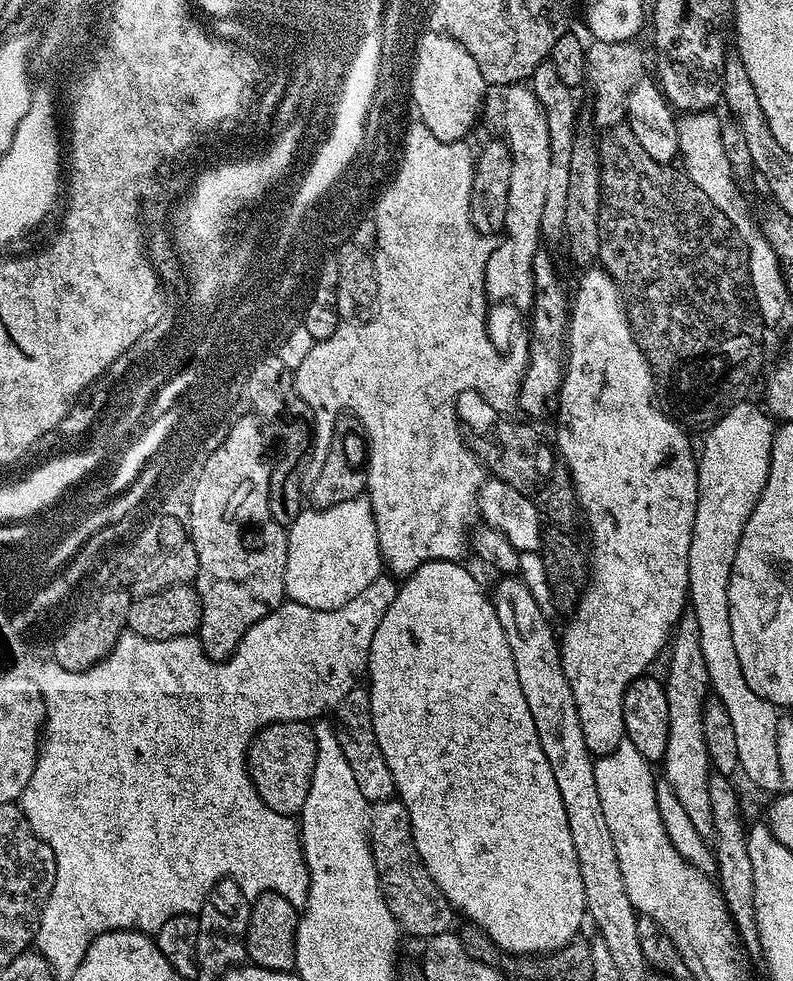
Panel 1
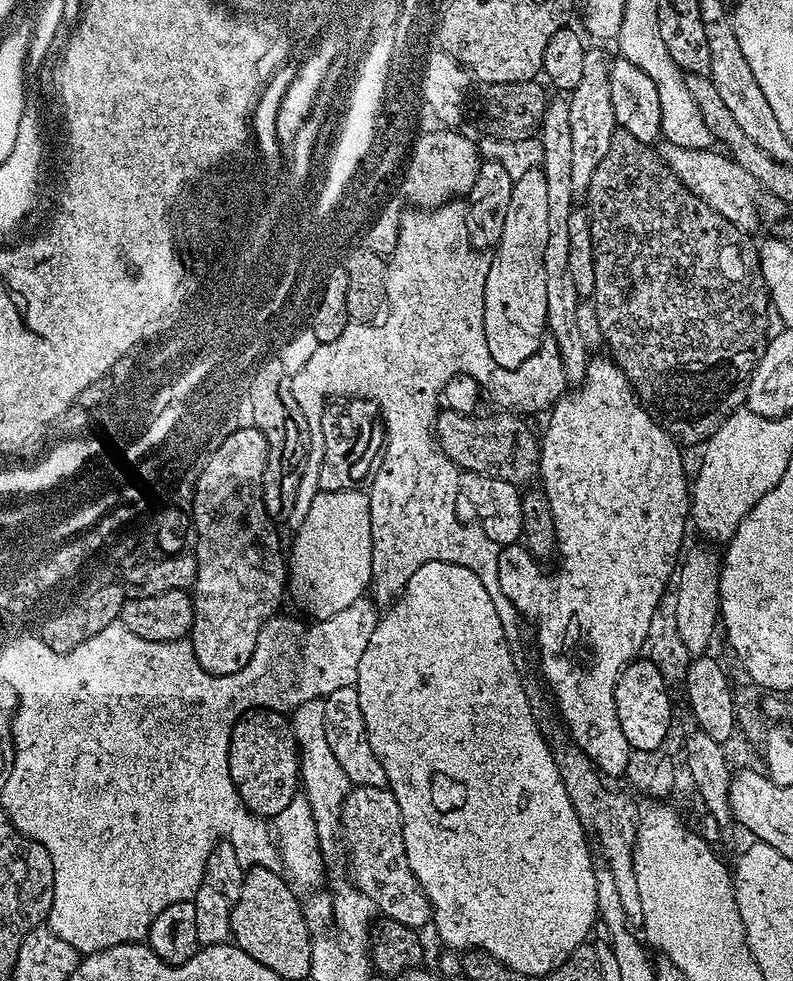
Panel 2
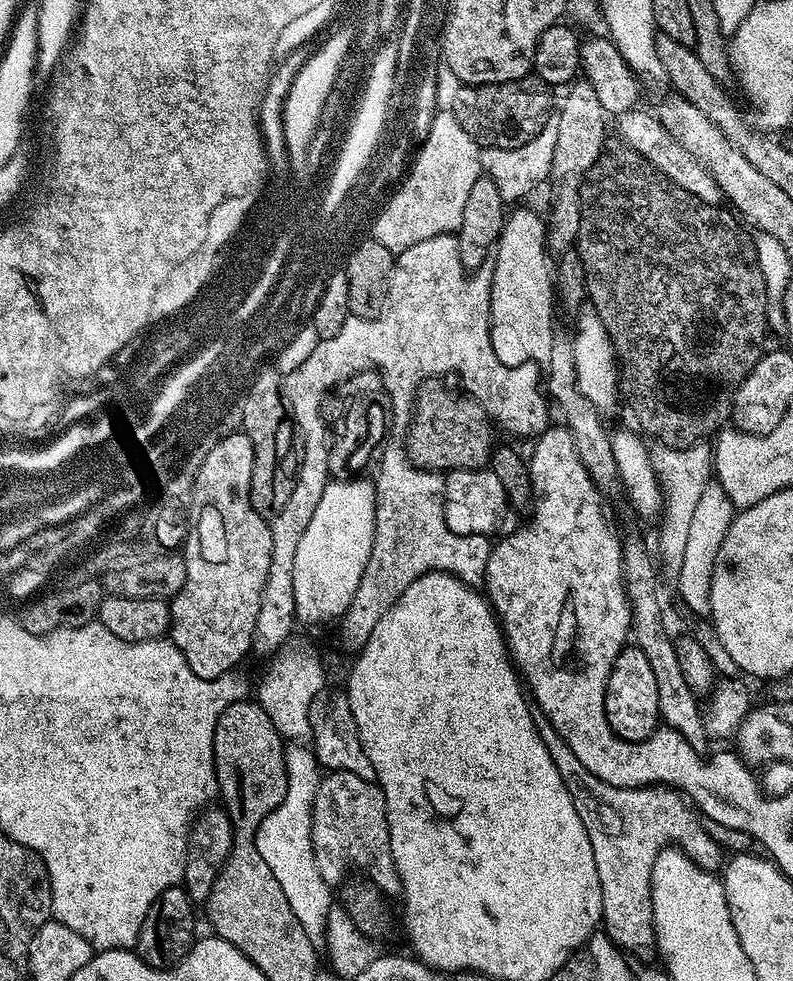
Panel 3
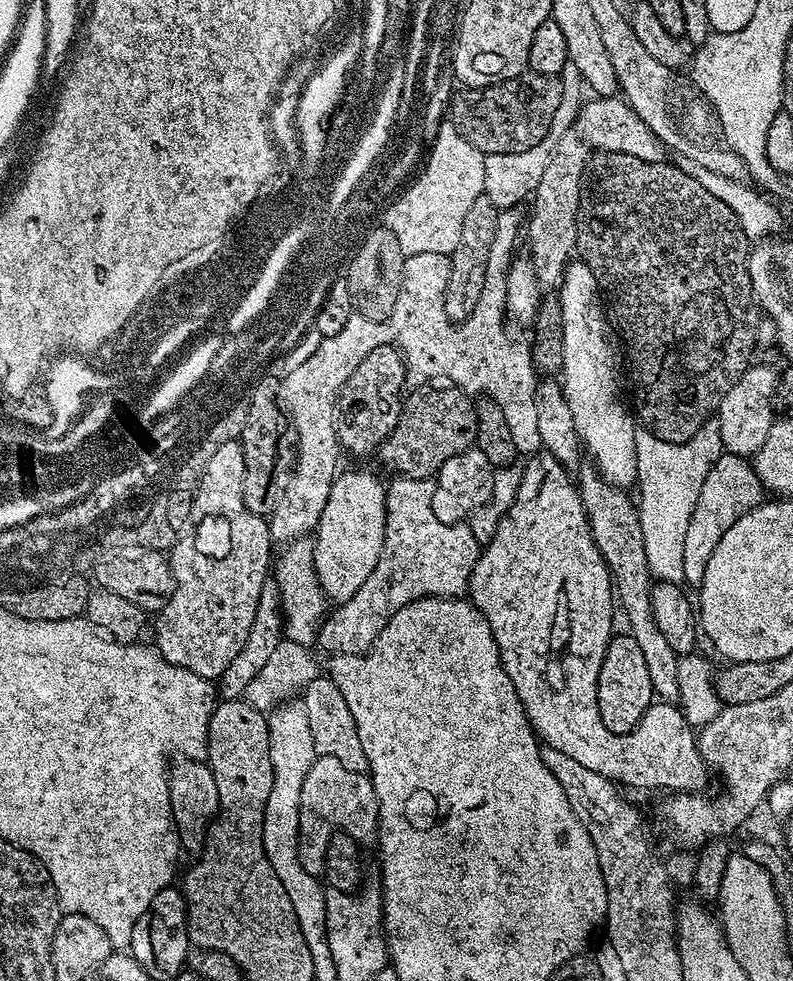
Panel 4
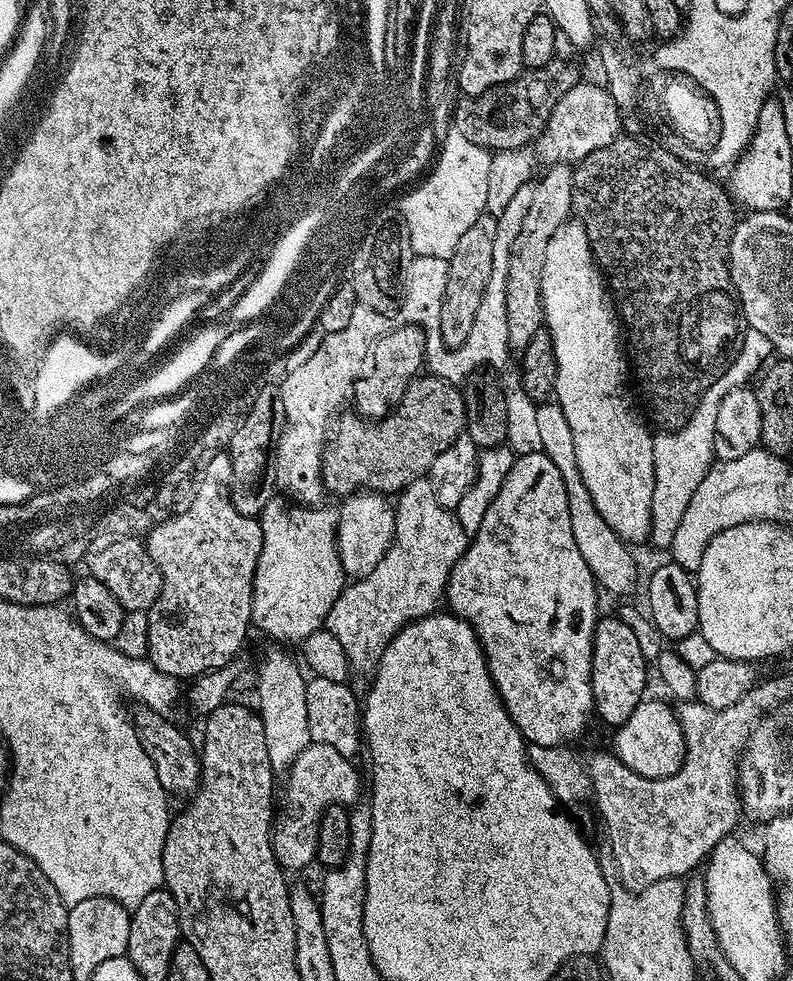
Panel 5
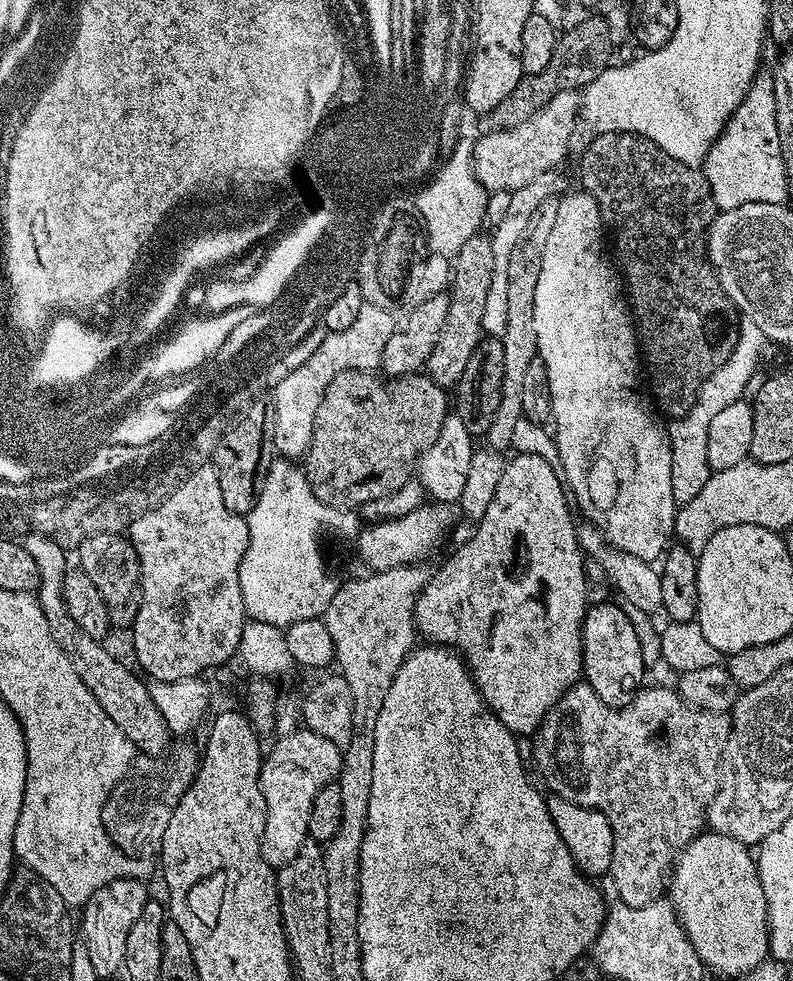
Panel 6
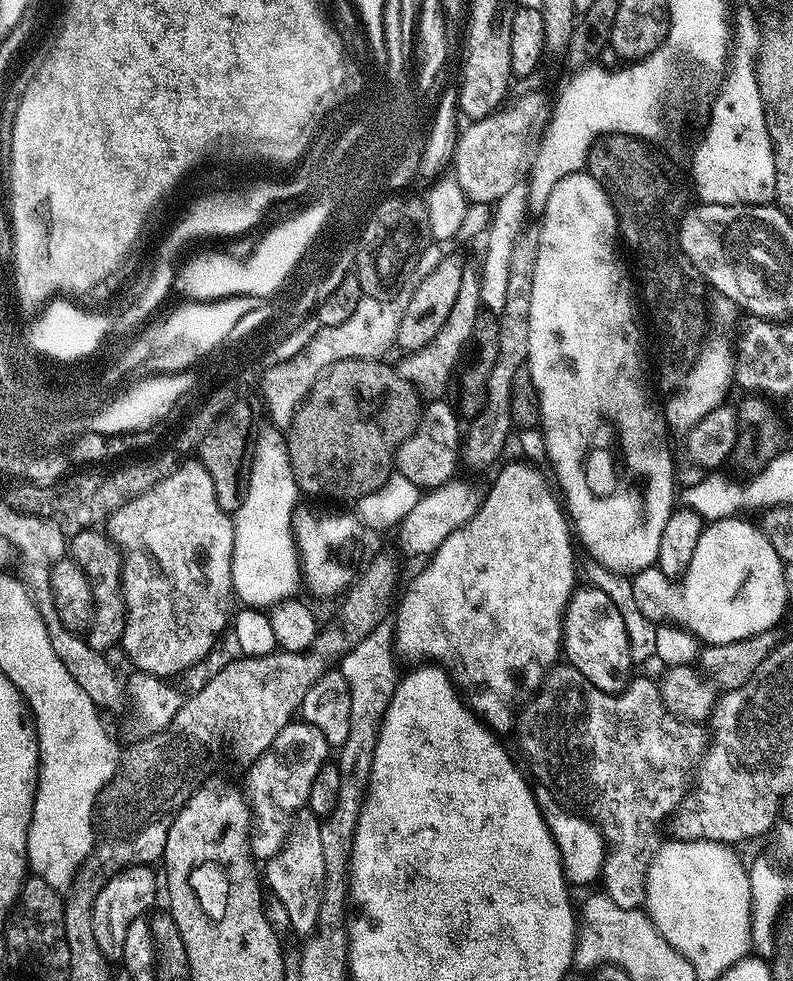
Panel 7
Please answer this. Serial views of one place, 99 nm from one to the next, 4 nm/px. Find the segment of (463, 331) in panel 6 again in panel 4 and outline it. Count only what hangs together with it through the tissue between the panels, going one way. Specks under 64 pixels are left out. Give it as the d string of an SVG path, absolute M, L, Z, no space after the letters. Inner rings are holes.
M482 195L475 199L473 206L463 219L462 236L457 239L457 248L448 261L450 278L446 282L444 309L446 316L455 324L469 319L478 298L481 297L482 285L485 283L486 264L490 259L490 246L494 246L494 234L498 230L500 212L491 204L490 198Z

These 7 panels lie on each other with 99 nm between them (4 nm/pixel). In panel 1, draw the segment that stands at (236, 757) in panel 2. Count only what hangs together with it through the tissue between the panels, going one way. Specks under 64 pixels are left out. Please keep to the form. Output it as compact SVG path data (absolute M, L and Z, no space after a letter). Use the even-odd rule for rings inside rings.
M287 720L281 724L268 724L258 732L248 747L248 773L262 802L281 810L299 809L306 794L310 794L315 757L316 736L312 732L311 723Z

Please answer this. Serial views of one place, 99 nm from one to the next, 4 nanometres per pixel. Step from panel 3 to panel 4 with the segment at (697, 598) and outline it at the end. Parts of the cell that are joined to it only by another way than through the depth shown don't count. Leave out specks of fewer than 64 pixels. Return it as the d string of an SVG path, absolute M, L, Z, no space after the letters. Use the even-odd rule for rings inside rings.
M725 454L714 462L714 470L706 474L706 482L702 482L702 491L698 493L698 503L694 506L694 514L690 514L690 526L686 530L686 542L682 553L682 570L684 580L699 586L704 580L704 565L710 554L722 542L722 534L734 526L742 514L751 508L765 503L766 489L760 483L755 467L747 459L731 454Z

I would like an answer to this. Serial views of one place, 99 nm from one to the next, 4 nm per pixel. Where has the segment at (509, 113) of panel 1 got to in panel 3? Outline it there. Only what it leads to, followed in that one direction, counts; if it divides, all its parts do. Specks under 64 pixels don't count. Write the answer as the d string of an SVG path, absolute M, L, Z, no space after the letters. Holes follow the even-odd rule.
M522 206L515 207L516 209L513 213L512 211L507 215L505 219L505 224L503 228L503 233L500 235L500 240L497 244L495 252L497 254L497 260L495 264L495 270L493 272L493 282L491 284L491 318L490 318L490 332L492 340L492 348L494 348L494 353L498 360L502 362L506 367L518 366L524 359L527 361L532 361L533 363L540 366L541 369L546 370L550 362L550 346L552 345L552 338L554 335L554 327L552 328L552 300L554 304L554 280L552 277L552 272L550 268L546 266L546 258L544 252L546 253L546 244L544 241L544 220L542 216L538 216L534 211L528 208L520 208Z

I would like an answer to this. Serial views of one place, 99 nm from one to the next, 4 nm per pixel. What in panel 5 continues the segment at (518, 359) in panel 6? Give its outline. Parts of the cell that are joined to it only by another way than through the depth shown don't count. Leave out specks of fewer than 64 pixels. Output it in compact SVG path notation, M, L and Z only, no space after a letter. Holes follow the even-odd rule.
M565 162L553 164L543 169L544 177L532 184L534 199L518 238L510 246L509 266L506 275L506 317L509 346L516 354L523 353L526 346L545 327L544 307L542 306L542 266L546 258L546 246L550 238L563 224L569 223L572 216L572 170L573 165Z

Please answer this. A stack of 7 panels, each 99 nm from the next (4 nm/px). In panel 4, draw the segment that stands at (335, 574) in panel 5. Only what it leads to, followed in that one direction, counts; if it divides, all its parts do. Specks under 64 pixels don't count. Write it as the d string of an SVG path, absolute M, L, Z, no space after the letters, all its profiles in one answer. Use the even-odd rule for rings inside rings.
M308 538L294 540L283 549L285 552L281 556L279 553L274 564L280 611L283 613L283 639L309 646L320 640L320 626L326 615L326 597L316 577L312 545L313 541Z

